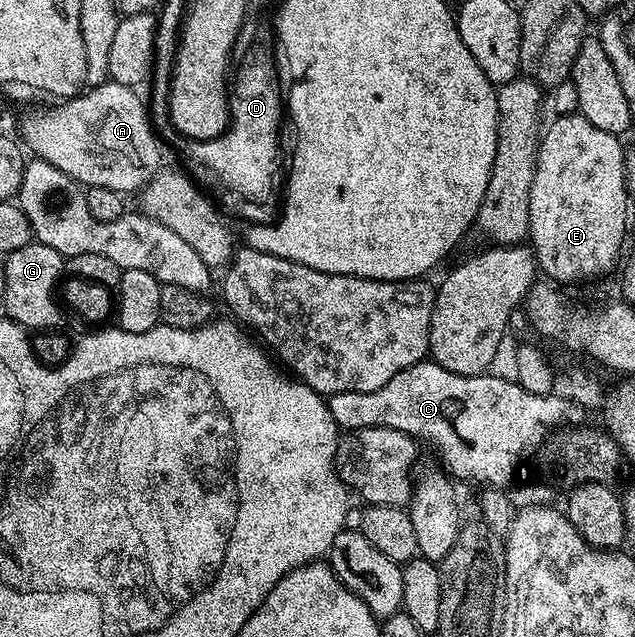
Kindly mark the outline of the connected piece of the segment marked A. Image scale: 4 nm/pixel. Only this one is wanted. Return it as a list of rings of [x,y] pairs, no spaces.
[[[112,81],[90,87],[73,99],[58,102],[57,108],[27,112],[21,119],[20,138],[36,158],[63,169],[86,188],[140,192],[162,166],[163,147],[154,134],[150,112],[137,94],[134,88]]]

